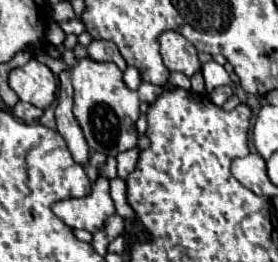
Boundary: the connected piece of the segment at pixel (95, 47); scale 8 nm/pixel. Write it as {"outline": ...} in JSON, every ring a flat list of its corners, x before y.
{"outline":[[92,40,88,46,88,56,98,62,114,62,120,70,126,70,126,62,122,54,118,52,118,46,108,40]]}

